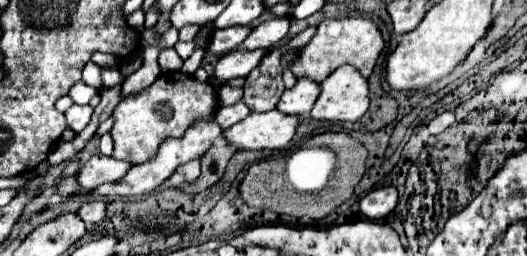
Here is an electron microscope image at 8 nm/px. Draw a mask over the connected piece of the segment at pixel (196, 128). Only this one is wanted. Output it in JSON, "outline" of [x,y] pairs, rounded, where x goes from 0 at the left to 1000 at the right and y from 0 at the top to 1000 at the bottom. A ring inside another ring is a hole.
{"outline":[[[395,453],[395,461],[380,461],[372,469],[353,516],[349,531],[342,539],[315,539],[296,609],[277,625],[277,641],[258,641],[243,664],[243,680],[231,695],[231,703],[220,703],[220,711],[209,711],[209,719],[194,719],[190,734],[178,742],[182,766],[273,766],[273,758],[285,758],[292,750],[315,695],[323,695],[330,680],[330,664],[368,617],[376,617],[380,602],[387,602],[395,586],[395,570],[402,563],[406,539],[414,539],[421,523],[421,500],[414,492],[414,477],[406,469],[406,453]]]}

